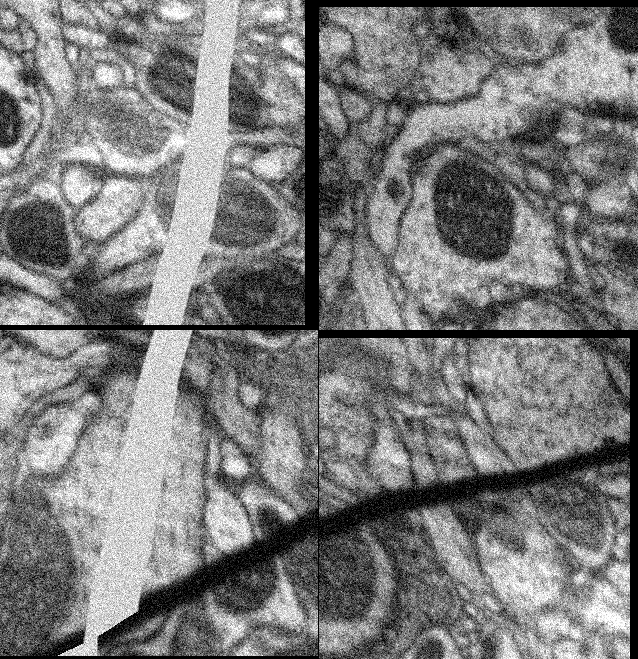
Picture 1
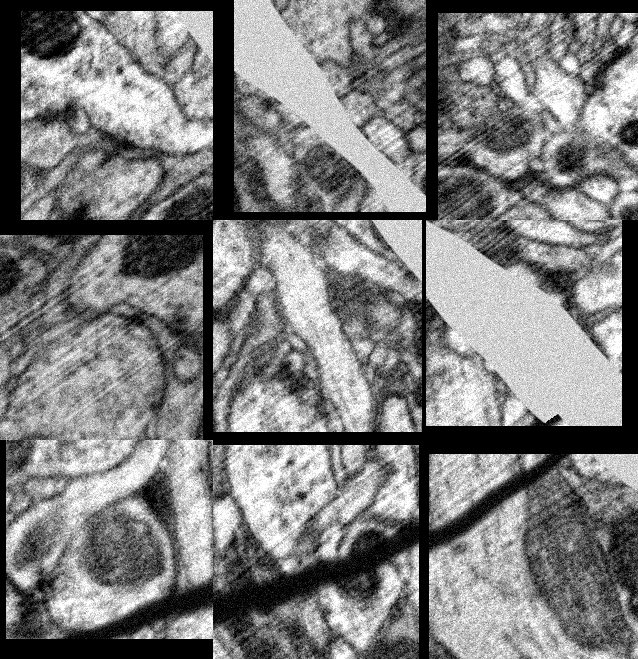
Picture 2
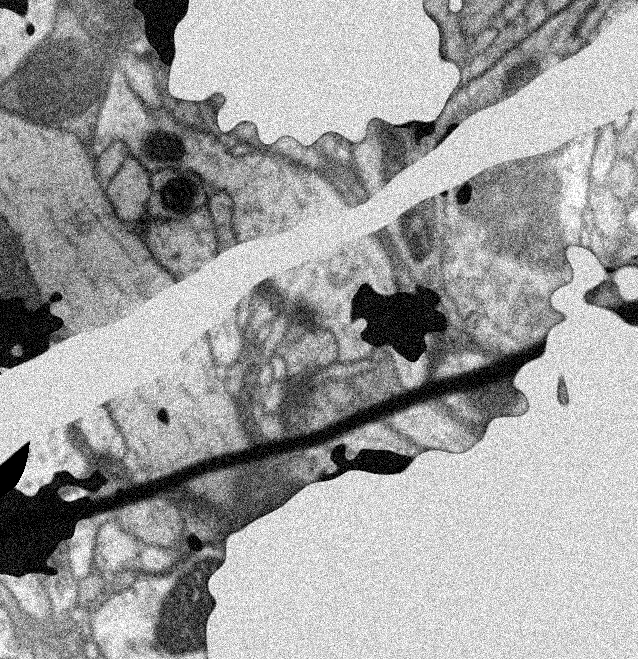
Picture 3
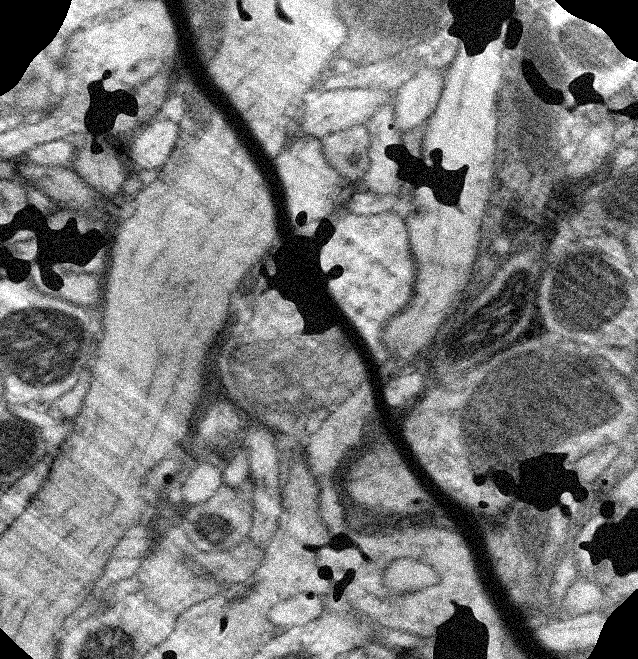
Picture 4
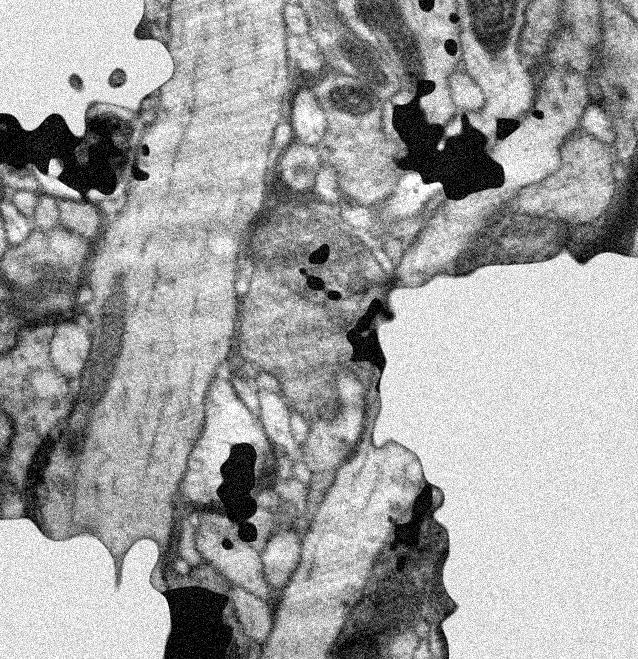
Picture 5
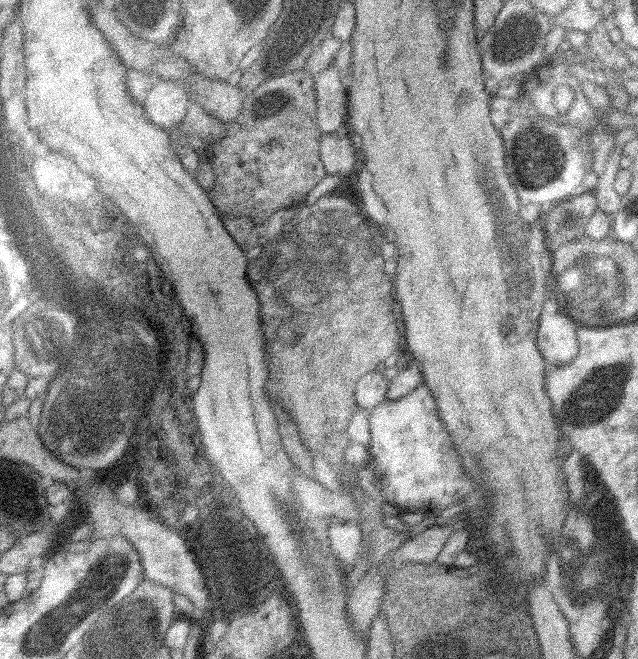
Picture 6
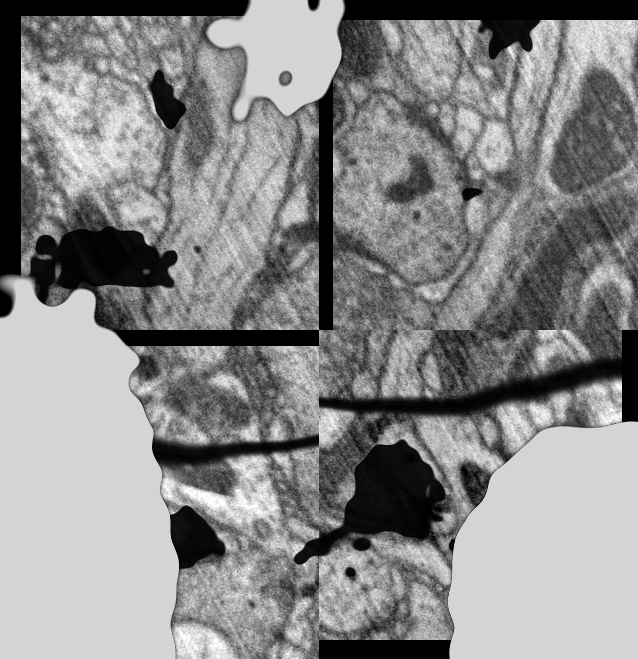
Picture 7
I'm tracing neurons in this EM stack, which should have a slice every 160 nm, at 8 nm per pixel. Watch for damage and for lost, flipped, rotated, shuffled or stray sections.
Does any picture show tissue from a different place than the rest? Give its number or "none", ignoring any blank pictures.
none

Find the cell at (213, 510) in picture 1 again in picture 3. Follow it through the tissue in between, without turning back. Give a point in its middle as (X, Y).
(129, 191)

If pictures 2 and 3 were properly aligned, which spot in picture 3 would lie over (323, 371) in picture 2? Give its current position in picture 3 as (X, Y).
(310, 346)

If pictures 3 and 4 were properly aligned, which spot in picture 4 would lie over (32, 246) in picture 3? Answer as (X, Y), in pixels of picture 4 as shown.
(220, 71)

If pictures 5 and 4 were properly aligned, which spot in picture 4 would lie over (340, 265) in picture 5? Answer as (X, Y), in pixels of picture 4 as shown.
(313, 385)

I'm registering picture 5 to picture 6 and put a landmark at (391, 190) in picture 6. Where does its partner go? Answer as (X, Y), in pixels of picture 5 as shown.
(246, 190)

